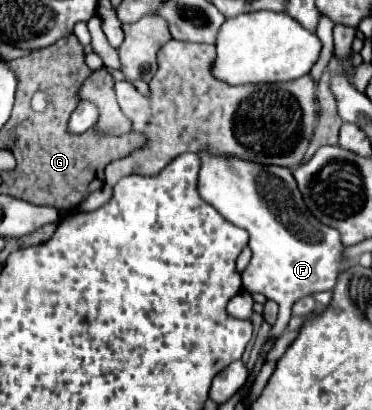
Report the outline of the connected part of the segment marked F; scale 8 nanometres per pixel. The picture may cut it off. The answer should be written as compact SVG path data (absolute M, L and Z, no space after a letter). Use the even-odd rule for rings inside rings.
M200 152L200 158L202 158L200 180L198 180L200 196L208 200L228 222L248 230L252 260L248 268L242 272L242 284L244 284L244 290L248 290L250 294L260 292L270 300L278 302L280 312L278 312L276 324L272 326L270 336L280 336L288 326L288 320L292 316L292 306L296 300L316 292L332 290L340 274L344 274L352 266L350 262L344 260L344 244L340 242L340 232L320 224L310 212L306 212L308 208L304 206L302 196L296 188L296 180L288 168L260 166L260 164L234 160L234 158L214 158L206 152Z

